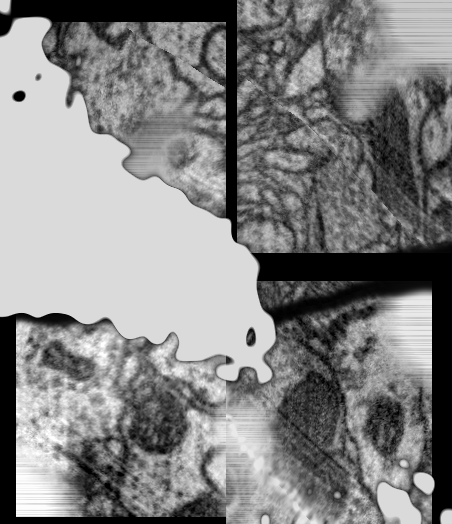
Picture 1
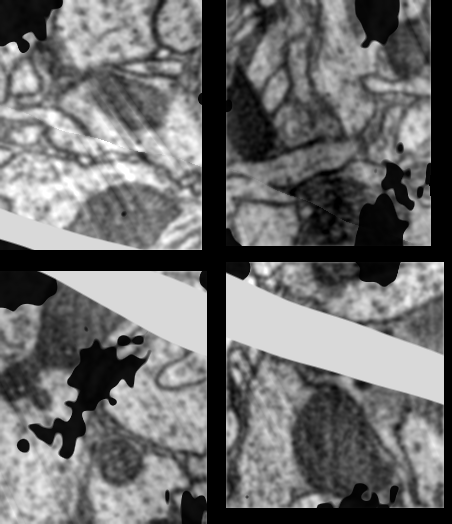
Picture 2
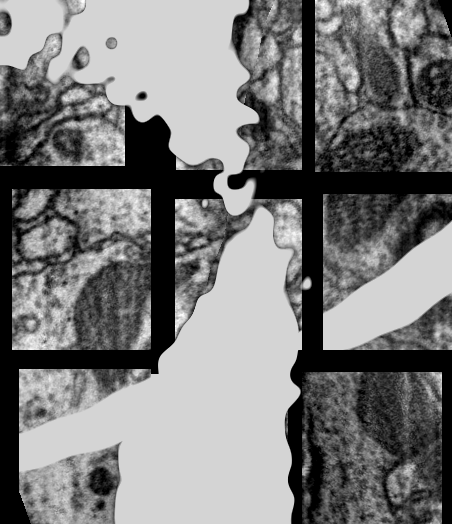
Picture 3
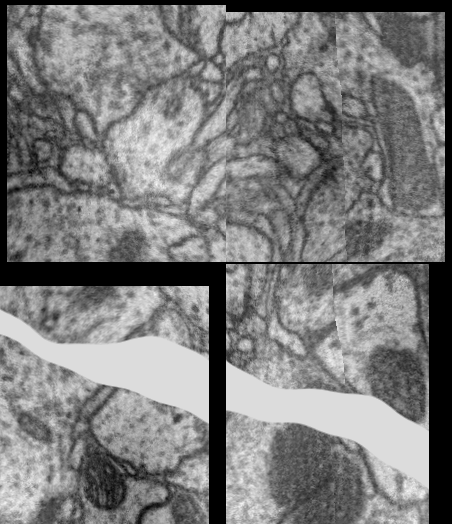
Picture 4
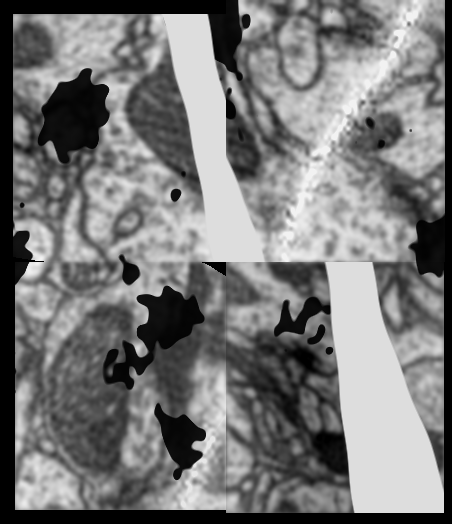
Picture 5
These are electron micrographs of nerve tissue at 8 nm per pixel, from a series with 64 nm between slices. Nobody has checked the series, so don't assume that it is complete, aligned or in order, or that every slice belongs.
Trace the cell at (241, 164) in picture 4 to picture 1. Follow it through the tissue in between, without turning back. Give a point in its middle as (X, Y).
(289, 160)

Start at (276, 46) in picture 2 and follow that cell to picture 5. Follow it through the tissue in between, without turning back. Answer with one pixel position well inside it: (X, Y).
(310, 402)

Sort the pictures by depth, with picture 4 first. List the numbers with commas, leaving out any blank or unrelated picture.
4, 1, 3, 5, 2

